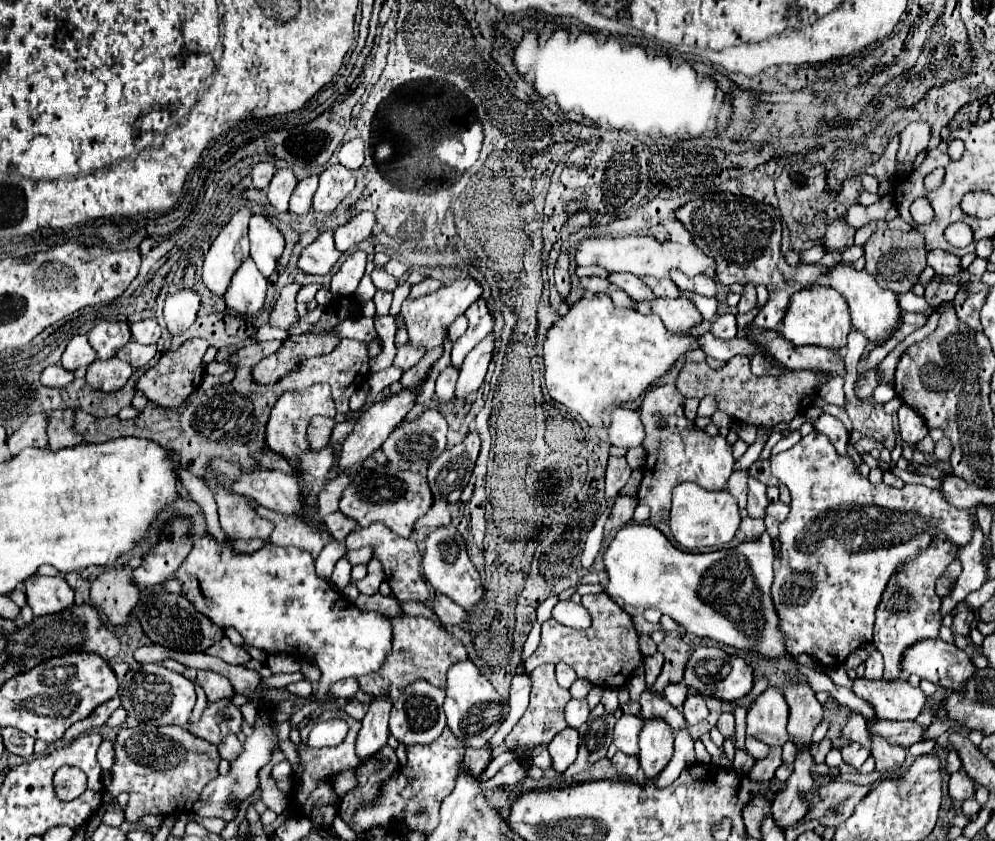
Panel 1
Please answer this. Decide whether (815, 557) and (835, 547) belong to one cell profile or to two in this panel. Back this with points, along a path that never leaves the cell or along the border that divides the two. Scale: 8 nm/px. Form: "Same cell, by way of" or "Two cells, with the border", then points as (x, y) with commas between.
Same cell, by way of (829, 554)

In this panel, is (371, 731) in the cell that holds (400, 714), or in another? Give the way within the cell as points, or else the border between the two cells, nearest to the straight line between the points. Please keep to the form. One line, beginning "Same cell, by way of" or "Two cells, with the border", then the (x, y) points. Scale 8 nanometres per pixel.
Two cells, with the border (390, 733), (388, 728), (388, 722), (390, 721), (392, 704)

